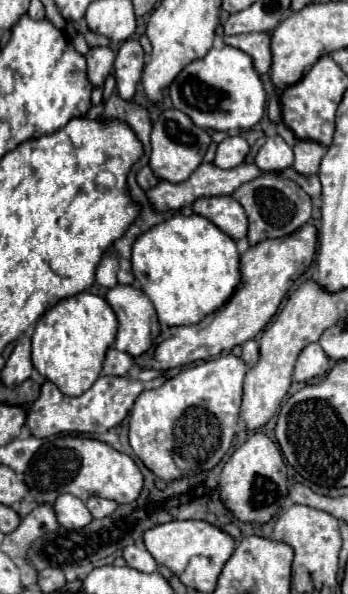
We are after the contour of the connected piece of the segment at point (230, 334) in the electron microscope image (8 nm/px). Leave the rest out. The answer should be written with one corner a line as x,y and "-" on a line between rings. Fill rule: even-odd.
304,224
290,236
284,238
266,238
258,242
248,252
240,256
240,284
232,298
218,308
216,312
208,314
198,324
190,326
172,326
162,330
162,334
152,344
150,352
136,356
136,364
142,368
154,368
158,372
180,368
186,364
194,364
208,358
218,358
220,354
228,354
234,346
252,340
262,328
272,320
276,314
278,304
282,302
284,294
292,286
292,282
306,272
310,262
314,260
318,242
318,230
312,224

